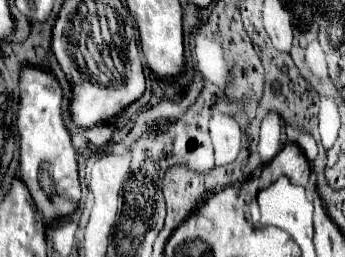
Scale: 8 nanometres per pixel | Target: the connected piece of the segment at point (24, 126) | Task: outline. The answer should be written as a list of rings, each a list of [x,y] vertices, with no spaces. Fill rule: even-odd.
[[[25,68],[25,72],[19,72],[19,88],[21,102],[17,110],[17,132],[21,146],[21,180],[27,184],[43,218],[51,222],[59,216],[73,214],[81,198],[77,152],[71,144],[71,134],[63,124],[63,90],[51,72],[41,72],[39,68]]]

